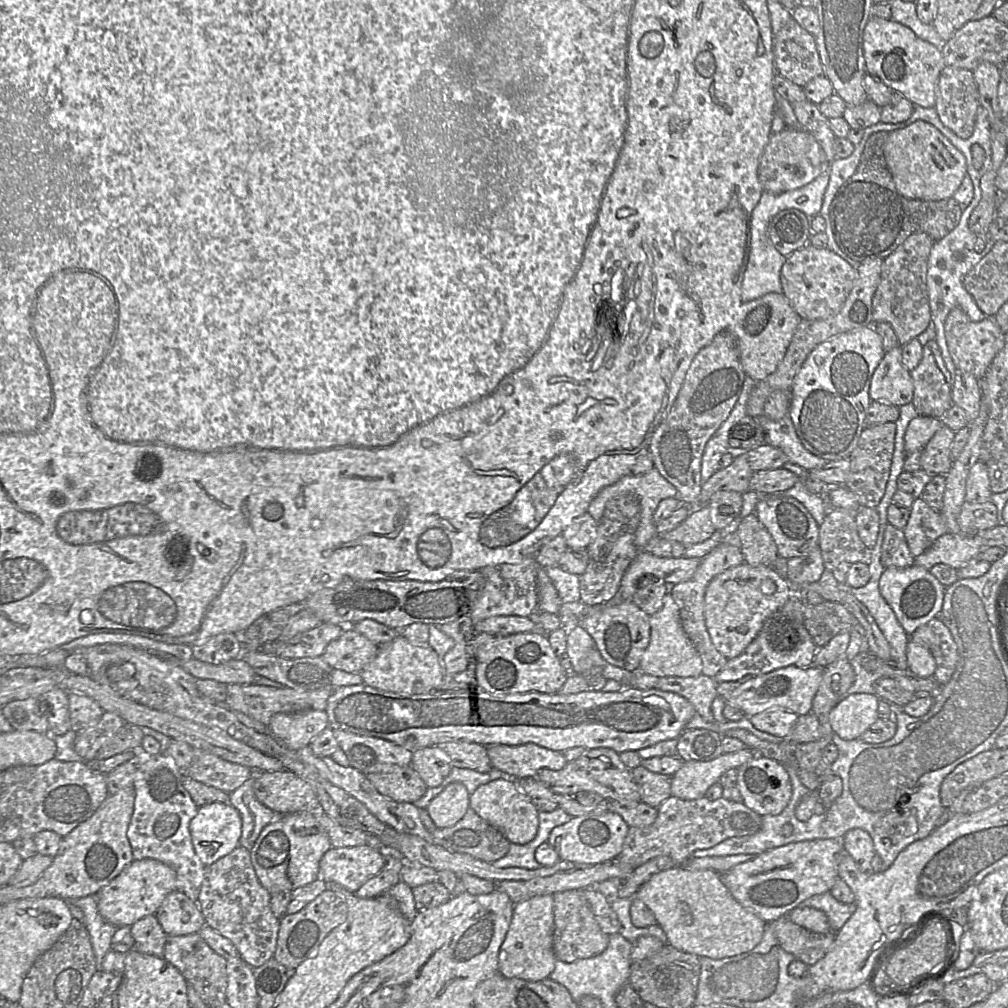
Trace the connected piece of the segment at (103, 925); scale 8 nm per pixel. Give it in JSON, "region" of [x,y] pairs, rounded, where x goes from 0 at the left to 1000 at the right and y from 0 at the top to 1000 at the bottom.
{"region":[[[95,888],[73,892],[83,907],[83,918],[88,926],[96,963],[100,962],[103,948],[111,939],[111,929],[117,920],[104,914],[98,907]]]}

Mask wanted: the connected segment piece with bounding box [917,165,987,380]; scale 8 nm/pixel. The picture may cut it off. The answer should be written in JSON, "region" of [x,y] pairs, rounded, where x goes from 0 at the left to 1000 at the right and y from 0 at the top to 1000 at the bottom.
{"region":[[[965,164],[959,165],[959,174],[965,182],[966,194],[963,201],[955,208],[951,222],[946,228],[936,237],[926,241],[922,253],[920,269],[920,287],[924,308],[924,320],[921,325],[910,334],[910,337],[915,343],[922,338],[929,338],[934,348],[938,363],[944,373],[944,377],[948,370],[948,366],[943,360],[943,352],[941,350],[937,328],[937,322],[940,312],[946,306],[953,306],[964,318],[971,319],[979,314],[971,307],[964,294],[957,288],[954,281],[956,274],[978,253],[966,249],[965,246],[970,235],[962,228],[960,223],[964,209],[969,205],[974,196],[972,179],[975,174],[973,174]]]}

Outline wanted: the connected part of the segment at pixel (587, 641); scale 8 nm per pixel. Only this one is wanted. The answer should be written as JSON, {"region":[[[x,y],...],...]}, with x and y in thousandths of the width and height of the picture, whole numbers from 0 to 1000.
{"region":[[[575,620],[563,624],[562,647],[567,659],[567,668],[570,669],[602,659],[587,631]]]}

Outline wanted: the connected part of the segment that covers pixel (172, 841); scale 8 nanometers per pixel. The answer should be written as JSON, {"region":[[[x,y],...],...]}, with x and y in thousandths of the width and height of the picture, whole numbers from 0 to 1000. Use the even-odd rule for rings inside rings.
{"region":[[[165,746],[143,750],[137,759],[132,782],[134,785],[133,805],[126,823],[133,853],[153,852],[171,860],[175,865],[175,882],[182,885],[195,897],[202,871],[203,858],[193,846],[188,818],[196,806],[196,800],[182,781],[181,773],[185,767]],[[164,808],[176,808],[179,819],[170,830],[159,833],[153,827],[155,814]]]}

